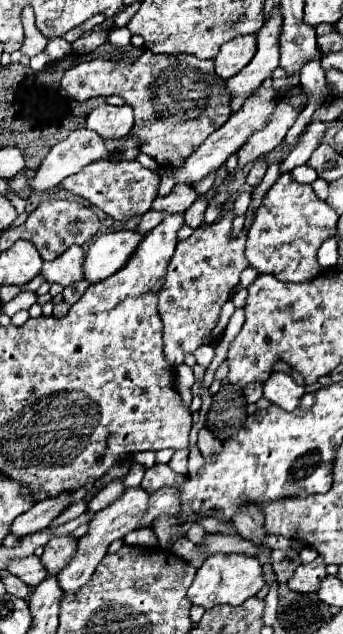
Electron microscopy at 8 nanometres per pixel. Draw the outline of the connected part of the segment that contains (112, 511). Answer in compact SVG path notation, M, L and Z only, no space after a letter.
M137 486L137 488L127 488L127 490L123 492L123 496L121 496L117 502L113 502L113 504L107 506L105 510L97 512L95 518L89 522L89 532L87 532L85 536L81 536L81 542L79 542L79 548L77 548L73 560L57 574L59 586L61 586L65 592L75 592L75 590L79 590L81 586L85 586L85 584L91 580L91 576L93 576L97 564L99 564L99 562L103 560L103 556L107 554L109 544L111 544L113 540L117 540L117 538L123 538L123 536L129 534L131 530L137 530L137 528L139 528L139 522L141 522L143 516L147 514L147 508L149 508L149 494L147 494L143 488Z

